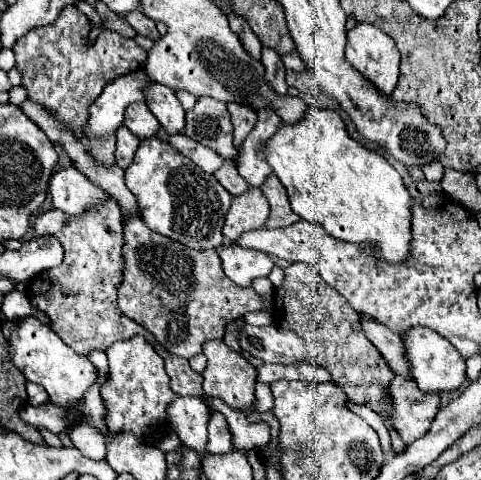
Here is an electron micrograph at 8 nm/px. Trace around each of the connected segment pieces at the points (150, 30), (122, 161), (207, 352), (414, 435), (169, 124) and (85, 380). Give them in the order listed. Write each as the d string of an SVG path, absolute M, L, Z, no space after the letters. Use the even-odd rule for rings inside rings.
M129 13L129 17L125 17L127 19L127 23L139 33L139 35L143 35L143 37L149 37L149 39L153 39L153 41L159 41L159 33L157 33L157 29L155 29L155 21L153 19L149 19L147 15L143 15L143 13Z
M127 127L117 129L117 153L115 153L115 157L117 157L117 165L121 169L127 169L131 165L139 143L141 143L141 139L135 133L131 133Z
M207 341L203 345L203 355L207 357L207 367L203 371L205 393L223 399L233 409L251 411L253 401L255 401L255 377L257 377L255 367L251 363L247 363L241 353L231 351L223 341Z
M393 377L391 381L393 397L393 427L401 433L405 443L423 437L429 431L429 425L439 413L439 395L423 393L415 381L409 377ZM423 397L433 399L435 403L421 403Z
M153 81L143 89L143 95L147 107L153 111L153 115L169 135L183 131L185 111L181 109L181 103L171 87Z
M27 317L23 323L17 325L17 329L11 333L9 345L13 365L25 375L27 381L41 385L49 393L51 403L59 407L71 409L79 405L85 399L85 393L89 391L93 381L97 379L95 365L85 355L75 353L51 327L43 325L35 317Z

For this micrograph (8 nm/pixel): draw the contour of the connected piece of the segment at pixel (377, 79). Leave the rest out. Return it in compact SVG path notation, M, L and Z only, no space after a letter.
M357 23L351 31L347 31L345 57L359 73L363 73L377 89L381 89L381 93L385 95L393 93L399 79L399 53L389 35L385 35L383 31L375 29L369 23Z

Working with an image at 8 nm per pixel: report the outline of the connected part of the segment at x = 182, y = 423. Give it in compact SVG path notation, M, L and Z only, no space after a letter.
M179 397L169 405L169 425L187 447L197 451L201 461L209 455L209 451L205 451L209 417L209 405L197 397Z

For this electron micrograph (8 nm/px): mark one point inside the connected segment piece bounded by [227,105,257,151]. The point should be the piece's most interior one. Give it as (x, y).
(243, 119)

